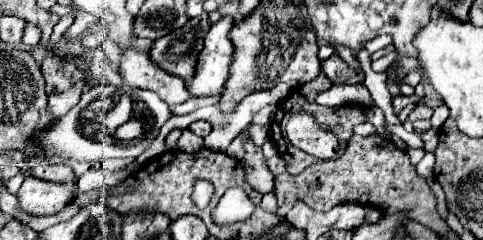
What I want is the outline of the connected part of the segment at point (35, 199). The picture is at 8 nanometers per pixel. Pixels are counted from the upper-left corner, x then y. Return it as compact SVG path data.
M25 177L17 191L17 209L33 217L55 215L71 199L75 183L49 183L35 177Z

